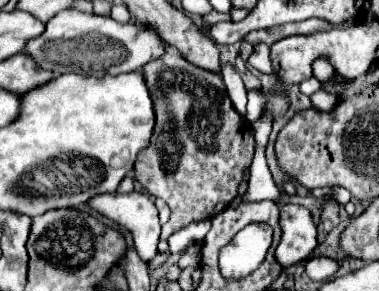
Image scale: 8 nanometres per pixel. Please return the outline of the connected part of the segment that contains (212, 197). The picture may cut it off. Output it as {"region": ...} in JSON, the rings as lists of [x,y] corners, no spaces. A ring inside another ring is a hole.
{"region":[[[168,46],[160,58],[148,62],[142,68],[142,74],[150,98],[154,102],[156,124],[150,144],[138,154],[138,160],[134,164],[134,174],[150,196],[162,198],[170,206],[172,216],[168,224],[162,226],[160,235],[160,239],[167,240],[178,228],[194,220],[216,216],[236,198],[238,186],[242,182],[242,174],[250,166],[254,156],[254,138],[252,138],[250,122],[244,116],[240,116],[232,106],[226,106],[222,78],[188,64],[180,56],[180,52],[176,52],[176,48]]]}

